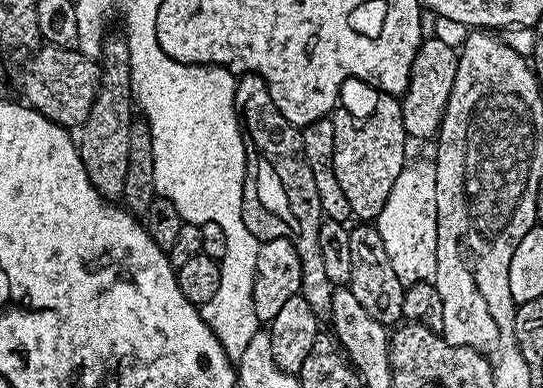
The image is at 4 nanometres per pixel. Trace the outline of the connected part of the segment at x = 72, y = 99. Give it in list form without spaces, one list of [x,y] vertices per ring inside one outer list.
[[[42,45],[38,49],[31,59],[23,61],[18,71],[18,87],[23,95],[21,98],[53,123],[59,123],[67,129],[81,128],[98,95],[98,84],[102,81],[101,66],[73,47]]]

